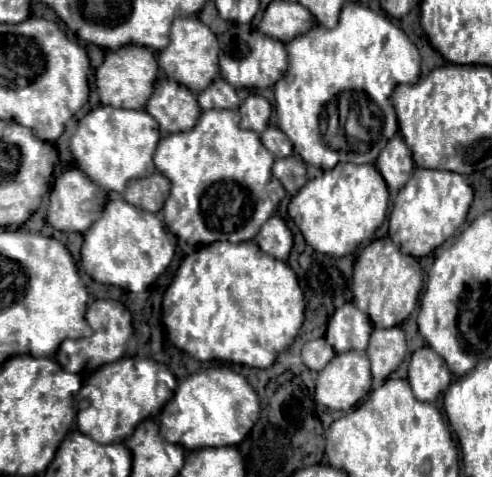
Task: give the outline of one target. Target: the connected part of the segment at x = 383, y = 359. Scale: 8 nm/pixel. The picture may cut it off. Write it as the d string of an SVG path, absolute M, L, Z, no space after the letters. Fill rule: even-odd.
M374 328L366 354L372 362L372 378L380 386L404 360L406 338L402 328Z

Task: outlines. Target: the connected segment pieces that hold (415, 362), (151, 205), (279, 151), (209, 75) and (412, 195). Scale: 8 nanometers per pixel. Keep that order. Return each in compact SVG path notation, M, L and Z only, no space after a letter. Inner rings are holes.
M424 346L412 354L408 366L408 382L418 400L434 402L438 394L448 388L450 380L450 370L430 346Z
M154 172L150 176L130 180L130 184L126 186L126 192L122 192L122 198L136 208L142 208L148 212L160 212L168 196L168 190L170 190L170 182L166 180L166 176L162 176L160 172Z
M268 126L262 134L260 134L262 144L276 156L276 158L284 158L284 156L292 155L292 142L286 138L286 134L280 128Z
M180 16L174 20L170 30L170 44L158 52L158 64L166 76L174 78L178 84L186 86L190 92L198 94L218 76L218 40L214 32L196 16Z
M416 168L408 184L398 192L389 216L388 235L402 252L422 258L448 240L466 220L474 192L456 172Z

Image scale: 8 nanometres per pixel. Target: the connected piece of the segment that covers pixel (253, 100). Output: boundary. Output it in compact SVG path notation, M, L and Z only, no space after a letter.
M252 94L252 96L248 96L242 102L240 114L242 114L240 128L262 132L268 126L268 120L270 120L270 114L272 114L272 106L270 106L270 102L266 98L262 98L258 94Z

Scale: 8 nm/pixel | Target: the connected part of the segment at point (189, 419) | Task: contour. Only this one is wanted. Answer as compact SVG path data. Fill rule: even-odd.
M212 366L188 376L178 384L174 398L162 408L160 432L186 450L206 446L234 446L240 444L250 433L260 416L260 400L254 388L242 374L230 367Z

